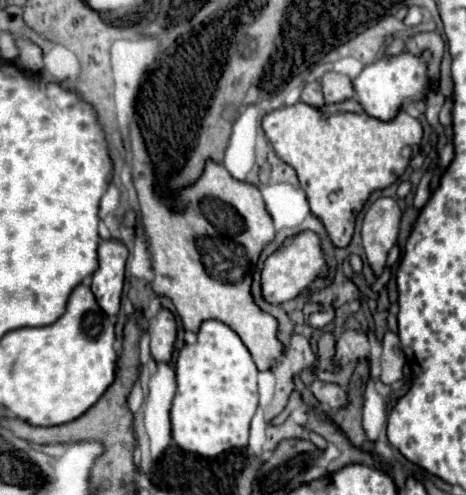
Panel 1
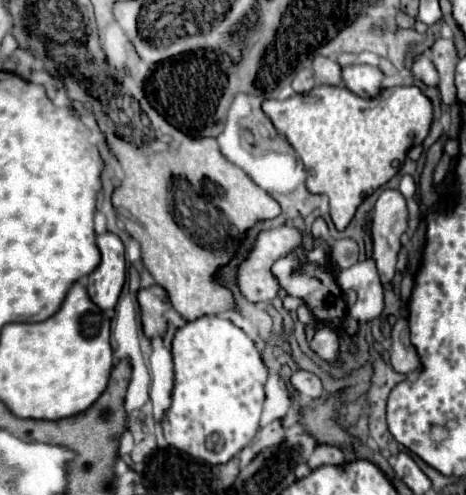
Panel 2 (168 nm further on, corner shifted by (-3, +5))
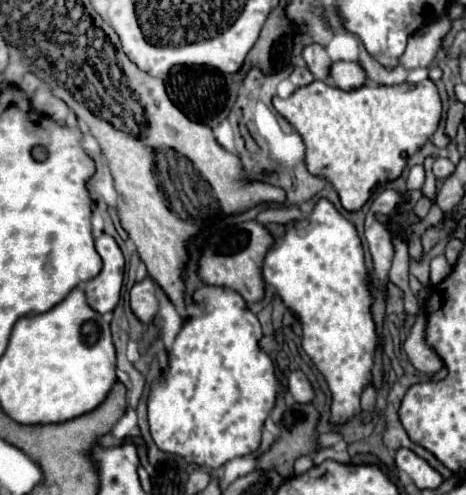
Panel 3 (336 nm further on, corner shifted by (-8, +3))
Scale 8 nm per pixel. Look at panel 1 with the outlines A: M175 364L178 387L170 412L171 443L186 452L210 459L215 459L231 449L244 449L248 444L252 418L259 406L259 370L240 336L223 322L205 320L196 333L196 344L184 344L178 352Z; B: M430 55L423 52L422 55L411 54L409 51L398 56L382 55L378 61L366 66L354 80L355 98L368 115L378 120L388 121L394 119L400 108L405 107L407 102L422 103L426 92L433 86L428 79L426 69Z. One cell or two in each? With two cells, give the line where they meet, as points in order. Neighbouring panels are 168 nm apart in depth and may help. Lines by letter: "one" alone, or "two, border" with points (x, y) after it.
A: one
B: one

